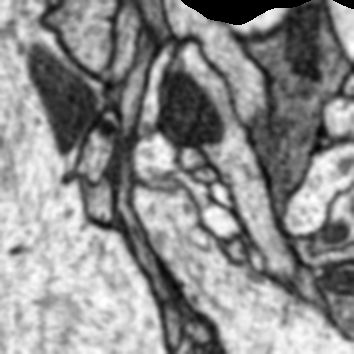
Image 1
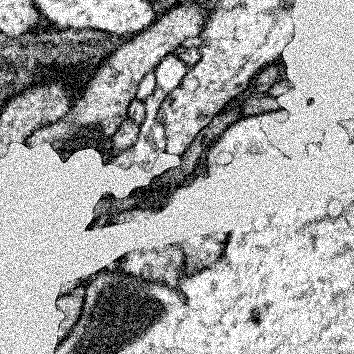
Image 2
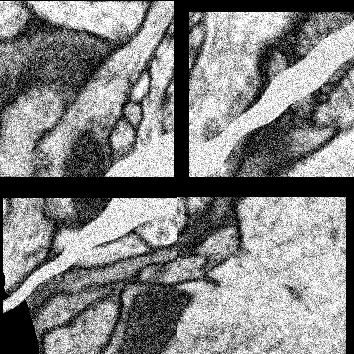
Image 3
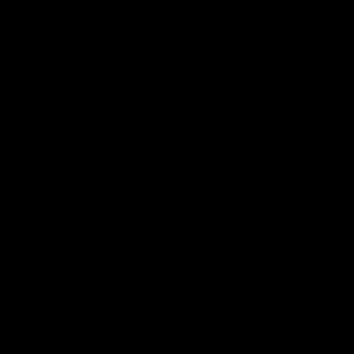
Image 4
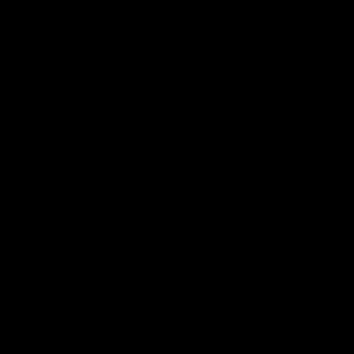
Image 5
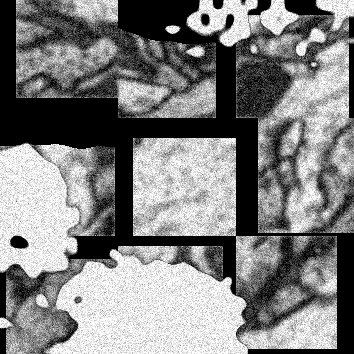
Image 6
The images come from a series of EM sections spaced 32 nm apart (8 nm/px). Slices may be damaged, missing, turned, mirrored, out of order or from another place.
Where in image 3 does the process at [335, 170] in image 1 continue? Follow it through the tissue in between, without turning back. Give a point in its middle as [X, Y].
[118, 22]

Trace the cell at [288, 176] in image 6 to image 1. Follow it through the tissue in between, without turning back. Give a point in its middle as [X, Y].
[206, 175]

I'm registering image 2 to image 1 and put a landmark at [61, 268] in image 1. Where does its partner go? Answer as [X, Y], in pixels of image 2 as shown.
[270, 258]

